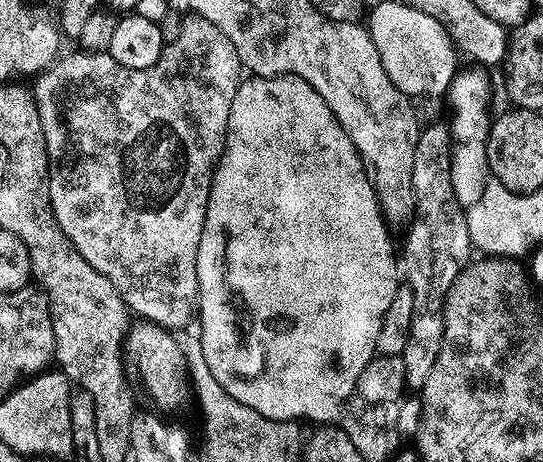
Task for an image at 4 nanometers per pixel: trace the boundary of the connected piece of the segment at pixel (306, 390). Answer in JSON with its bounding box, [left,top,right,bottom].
[197,76,401,426]

